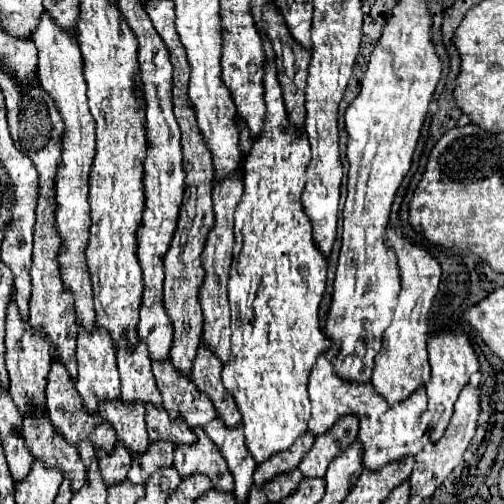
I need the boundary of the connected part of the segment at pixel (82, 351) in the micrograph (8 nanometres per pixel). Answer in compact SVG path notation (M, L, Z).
M95 326L95 332L87 332L85 328L79 328L77 362L79 362L79 374L77 374L75 386L85 402L85 408L91 414L97 412L97 404L101 400L119 398L119 372L117 372L117 364L115 364L115 346L113 346L113 338L107 328Z

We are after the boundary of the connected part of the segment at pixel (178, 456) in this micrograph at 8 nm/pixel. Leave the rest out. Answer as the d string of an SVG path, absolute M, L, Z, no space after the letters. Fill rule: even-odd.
M193 428L193 432L197 436L197 442L195 444L179 444L175 448L173 466L179 470L179 474L183 478L191 476L195 472L203 472L213 480L213 488L231 492L233 476L227 468L227 462L223 460L223 454L211 442L211 438L205 436L203 428Z

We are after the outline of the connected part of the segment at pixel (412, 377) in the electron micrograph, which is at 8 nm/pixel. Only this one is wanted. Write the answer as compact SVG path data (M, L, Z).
M411 242L393 246L399 264L399 278L401 290L397 296L397 306L393 310L391 326L383 332L383 346L375 356L373 368L373 386L375 390L387 398L389 406L405 400L415 392L423 380L429 378L429 362L427 362L427 322L429 322L429 308L439 292L441 280L441 264L421 246Z

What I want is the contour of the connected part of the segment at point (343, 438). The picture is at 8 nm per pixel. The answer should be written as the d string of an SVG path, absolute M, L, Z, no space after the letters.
M343 416L343 420L337 420L331 430L327 430L323 436L319 436L313 444L313 448L303 456L299 470L305 478L323 478L329 462L339 456L343 450L349 448L349 444L357 438L359 430L359 418L357 416Z

